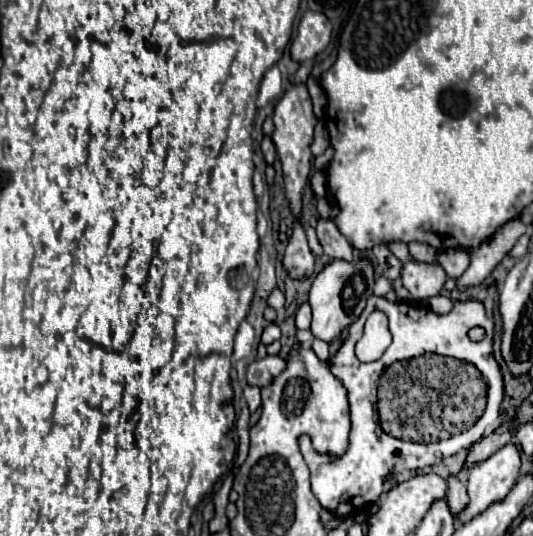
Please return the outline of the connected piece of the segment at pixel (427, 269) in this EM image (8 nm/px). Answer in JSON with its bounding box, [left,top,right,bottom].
[402,260,446,300]

